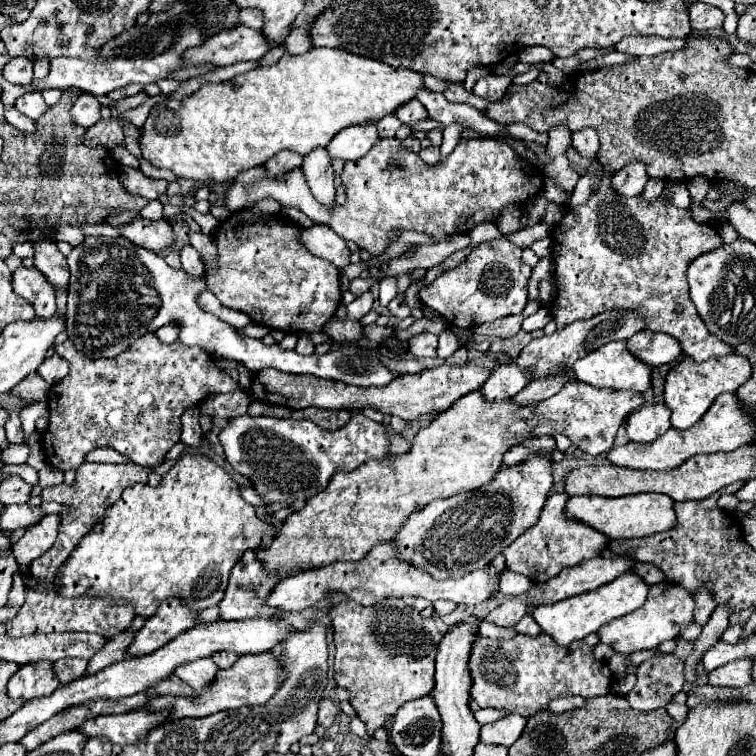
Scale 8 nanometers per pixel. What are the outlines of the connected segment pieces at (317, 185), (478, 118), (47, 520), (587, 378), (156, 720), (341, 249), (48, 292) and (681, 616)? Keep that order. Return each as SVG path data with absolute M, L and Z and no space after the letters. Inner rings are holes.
M326 147L312 149L304 157L302 169L304 169L306 181L308 181L314 197L324 205L332 205L334 195L336 195L336 187L334 187L332 161L330 161L330 155L326 153Z
M418 89L416 99L428 109L428 117L442 125L460 123L464 127L470 127L470 129L480 131L490 137L506 135L506 131L496 121L488 119L486 113L474 109L468 103L450 103L450 101L446 101L446 97L442 93L434 93L428 89Z
M50 515L50 517L44 517L38 525L30 527L20 537L20 541L12 545L14 559L18 561L22 571L28 569L30 561L40 557L46 549L50 549L50 545L56 539L56 533L58 533L58 515Z
M614 341L608 343L586 357L578 359L574 363L574 375L582 383L590 383L592 387L604 387L604 389L614 389L614 391L636 391L642 393L650 387L650 367L642 361L638 361L634 355L626 351L624 341Z
M136 709L122 715L100 715L90 721L84 721L76 727L84 737L106 737L112 743L124 745L124 743L136 743L146 737L150 729L160 725L166 717L166 711L162 713L150 713L146 709Z
M314 225L310 229L302 229L300 237L302 245L310 249L320 259L330 261L338 269L344 269L350 265L350 249L342 237L338 237L328 225Z
M18 267L12 273L12 287L14 293L24 297L34 305L34 311L38 317L52 317L56 311L56 299L54 299L54 287L38 273L34 267Z
M664 581L650 587L648 601L640 609L628 613L626 617L620 617L618 621L610 621L598 631L598 635L600 643L606 643L614 651L628 655L640 649L656 649L662 641L676 639L682 633L682 629L694 621L692 617L694 617L694 597L690 597L686 589L678 589L678 585L670 585Z

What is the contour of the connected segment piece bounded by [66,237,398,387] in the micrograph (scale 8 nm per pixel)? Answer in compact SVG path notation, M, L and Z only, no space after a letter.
M86 237L84 243L72 247L72 253L68 255L68 267L70 267L70 285L68 285L66 333L68 333L68 339L74 343L74 347L80 353L84 353L86 357L92 357L92 359L116 357L118 353L124 353L126 349L130 349L130 345L134 345L134 341L138 341L146 333L154 333L162 325L174 323L180 329L180 335L178 335L180 343L198 345L200 349L204 349L212 357L224 357L224 359L240 361L240 363L248 365L248 369L252 373L256 373L264 367L274 367L282 373L314 375L314 377L342 381L342 383L350 383L350 385L358 385L358 387L372 387L372 385L384 387L398 377L396 371L390 371L380 361L376 351L372 351L368 347L360 347L356 343L342 345L342 347L338 347L338 349L334 349L326 355L314 353L314 355L306 357L306 355L300 355L296 351L282 349L280 343L264 345L260 339L252 339L252 337L244 335L242 331L238 331L230 323L218 319L212 313L206 313L198 305L198 295L204 291L204 285L206 285L202 277L194 277L194 275L186 273L184 269L172 269L164 261L164 257L160 257L158 253L150 253L148 249L142 249L142 247L134 245L132 241L128 241L124 237L116 237L116 239L114 237Z

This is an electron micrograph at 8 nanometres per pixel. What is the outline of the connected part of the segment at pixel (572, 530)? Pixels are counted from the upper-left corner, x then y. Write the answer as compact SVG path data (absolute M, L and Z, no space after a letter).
M554 493L546 499L546 505L542 507L542 513L534 529L528 529L526 533L522 533L522 537L518 537L512 545L504 549L506 567L510 567L516 573L528 575L536 583L544 583L556 577L562 569L574 567L580 561L596 557L606 547L608 539L604 533L592 529L590 525L586 527L584 523L578 523L564 513L568 499L570 499L568 493Z

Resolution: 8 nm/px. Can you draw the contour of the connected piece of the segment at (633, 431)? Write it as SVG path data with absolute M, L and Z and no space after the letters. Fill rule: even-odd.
M644 403L626 419L630 441L650 443L670 429L670 409L664 403Z

